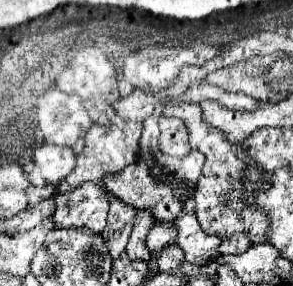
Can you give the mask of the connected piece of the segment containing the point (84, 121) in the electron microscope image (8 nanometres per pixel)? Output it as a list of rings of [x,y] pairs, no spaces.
[[[59,89],[45,91],[37,101],[37,121],[47,143],[65,145],[81,153],[91,119],[77,95],[67,95]]]

